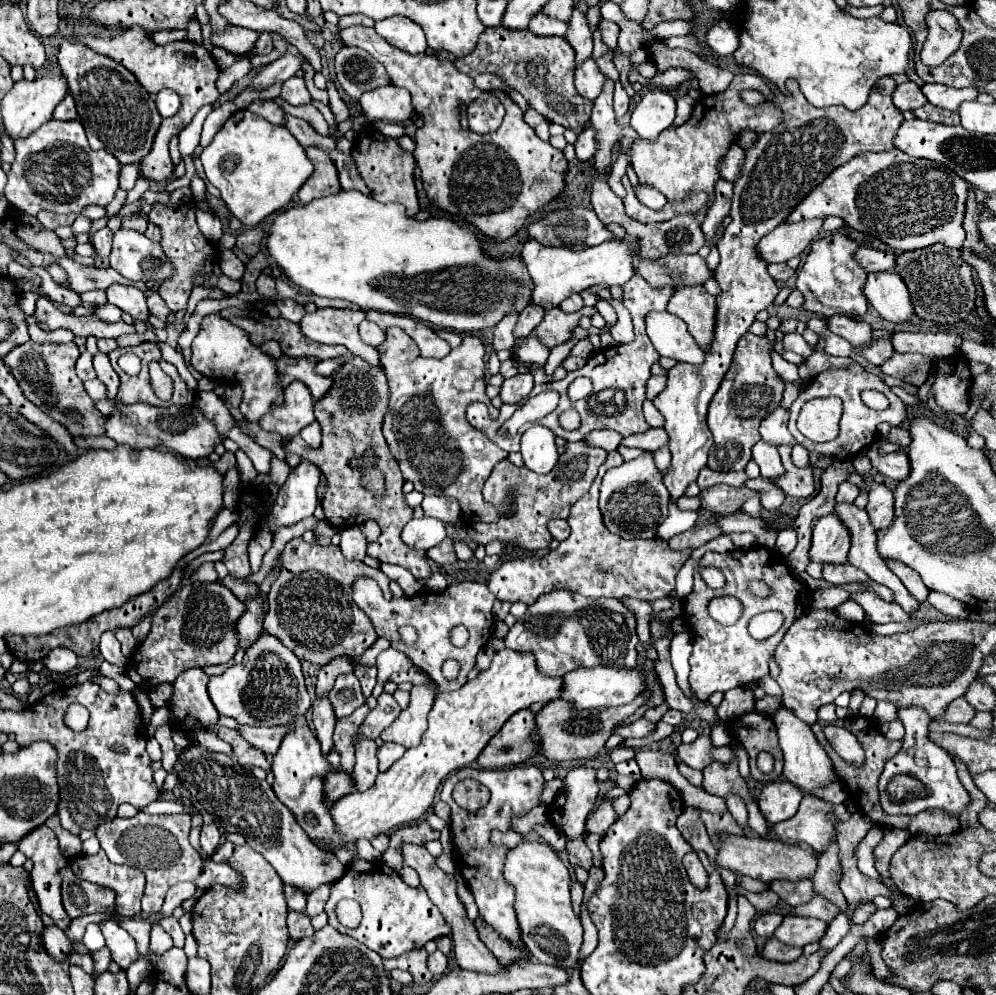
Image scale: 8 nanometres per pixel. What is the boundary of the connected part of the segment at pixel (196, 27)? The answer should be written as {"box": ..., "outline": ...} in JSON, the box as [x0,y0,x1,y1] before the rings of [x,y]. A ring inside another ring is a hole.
{"box":[186,15,203,44],"outline":[[[194,15],[190,19],[186,31],[187,31],[187,40],[190,40],[191,42],[194,42],[196,44],[202,43],[203,39],[202,39],[201,26],[197,21],[196,15]]]}

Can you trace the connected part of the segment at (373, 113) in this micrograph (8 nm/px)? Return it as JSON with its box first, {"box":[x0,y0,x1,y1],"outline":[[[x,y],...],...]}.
{"box":[358,84,414,122],"outline":[[[394,84],[364,92],[364,96],[358,102],[364,110],[364,116],[370,122],[376,122],[376,120],[406,122],[414,114],[414,108],[410,102],[410,92],[404,88],[398,88]]]}

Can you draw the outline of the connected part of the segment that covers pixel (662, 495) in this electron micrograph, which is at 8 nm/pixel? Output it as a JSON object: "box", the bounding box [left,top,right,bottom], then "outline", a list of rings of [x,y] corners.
{"box":[600,452,668,540],"outline":[[[644,452],[642,456],[604,474],[600,484],[600,510],[606,528],[626,540],[656,536],[658,526],[668,516],[668,490],[662,482],[660,470],[654,464],[652,452]]]}

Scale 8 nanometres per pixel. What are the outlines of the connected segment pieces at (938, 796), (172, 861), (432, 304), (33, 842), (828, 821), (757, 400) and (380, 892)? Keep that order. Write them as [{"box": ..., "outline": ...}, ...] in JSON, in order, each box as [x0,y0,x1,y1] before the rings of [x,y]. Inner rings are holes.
[{"box":[880,708,968,816],"outline":[[[900,708],[898,716],[906,728],[902,752],[886,762],[880,776],[880,804],[888,814],[918,814],[928,808],[944,808],[946,812],[960,816],[968,804],[968,792],[958,780],[956,766],[948,752],[928,738],[928,714],[920,708]]]},{"box":[96,812,244,916],"outline":[[[138,812],[134,818],[114,818],[96,828],[100,848],[106,852],[110,862],[128,864],[140,868],[146,874],[146,888],[142,898],[142,912],[146,916],[160,912],[168,888],[178,882],[190,880],[200,888],[210,888],[214,884],[224,884],[226,880],[226,886],[236,890],[240,884],[244,884],[242,876],[236,870],[232,870],[230,864],[226,862],[215,863],[206,860],[206,866],[202,868],[200,854],[190,846],[188,834],[190,834],[190,816],[186,812],[162,816]]]},{"box":[266,190,532,336],"outline":[[[340,190],[336,196],[324,196],[306,206],[280,212],[266,244],[268,254],[298,288],[324,298],[348,300],[362,310],[406,314],[438,330],[464,336],[478,336],[494,328],[506,314],[520,314],[532,300],[532,278],[520,254],[504,260],[490,258],[478,234],[458,226],[452,218],[428,218],[420,222],[410,218],[402,204],[380,204],[362,192]]]},{"box":[18,826,70,930],"outline":[[[40,826],[40,828],[36,828],[34,832],[30,832],[26,838],[20,840],[18,850],[20,850],[26,858],[30,858],[30,860],[34,862],[34,868],[32,868],[32,872],[30,872],[30,880],[32,880],[32,888],[34,888],[34,892],[36,892],[40,910],[42,910],[44,914],[48,914],[48,916],[54,920],[54,924],[56,924],[58,928],[66,930],[66,928],[70,926],[70,918],[68,918],[68,914],[64,912],[62,898],[60,898],[60,884],[62,884],[62,880],[60,880],[60,868],[66,866],[66,858],[64,858],[62,852],[60,852],[56,834],[54,834],[48,826]]]},{"box":[772,794,838,856],"outline":[[[806,794],[800,802],[798,812],[772,826],[778,840],[786,844],[808,844],[814,852],[814,856],[822,856],[830,844],[830,840],[836,836],[838,818],[832,810],[832,804],[820,798],[814,798]]]},{"box":[706,332,784,472],"outline":[[[746,332],[736,350],[730,370],[726,372],[718,392],[714,394],[710,406],[706,424],[714,436],[714,444],[708,454],[706,466],[714,472],[732,472],[732,470],[744,470],[748,460],[752,458],[752,446],[760,440],[758,424],[768,412],[772,412],[784,392],[784,382],[778,378],[778,374],[772,368],[770,360],[770,342],[768,338],[754,336]]]},{"box":[325,862,452,958],"outline":[[[374,862],[372,872],[356,872],[352,866],[344,872],[331,886],[330,896],[325,905],[328,923],[339,932],[352,936],[354,940],[366,944],[370,950],[378,952],[382,958],[396,958],[414,948],[422,948],[428,940],[436,940],[440,936],[450,936],[452,928],[448,928],[440,910],[432,904],[422,886],[410,888],[402,882],[402,878],[388,868],[386,864]],[[341,898],[356,900],[362,908],[362,922],[358,928],[346,928],[339,923],[335,909]]]}]

